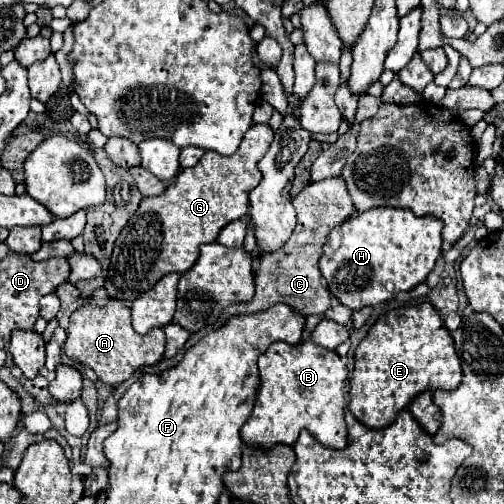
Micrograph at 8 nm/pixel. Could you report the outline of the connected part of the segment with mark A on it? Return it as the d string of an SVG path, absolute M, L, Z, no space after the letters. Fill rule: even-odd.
M110 299L106 307L96 307L86 303L84 307L76 309L70 317L68 337L64 343L64 353L96 371L98 379L106 385L118 387L124 383L136 369L146 365L156 365L164 357L164 331L152 329L148 335L140 337L130 323L130 309L124 307L120 301Z

